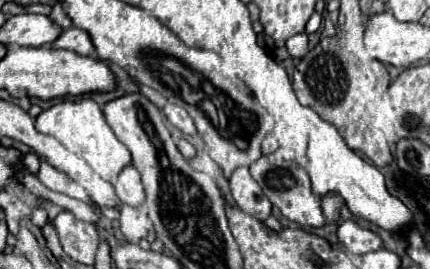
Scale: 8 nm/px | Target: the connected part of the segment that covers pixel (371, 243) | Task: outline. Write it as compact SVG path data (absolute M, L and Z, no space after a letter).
M348 219L338 227L338 239L350 253L370 253L382 247L380 235L370 229L360 227L356 221Z

